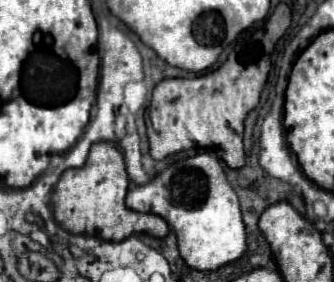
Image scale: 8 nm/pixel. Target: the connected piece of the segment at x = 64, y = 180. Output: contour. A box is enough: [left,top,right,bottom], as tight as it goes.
[51,142,169,240]

